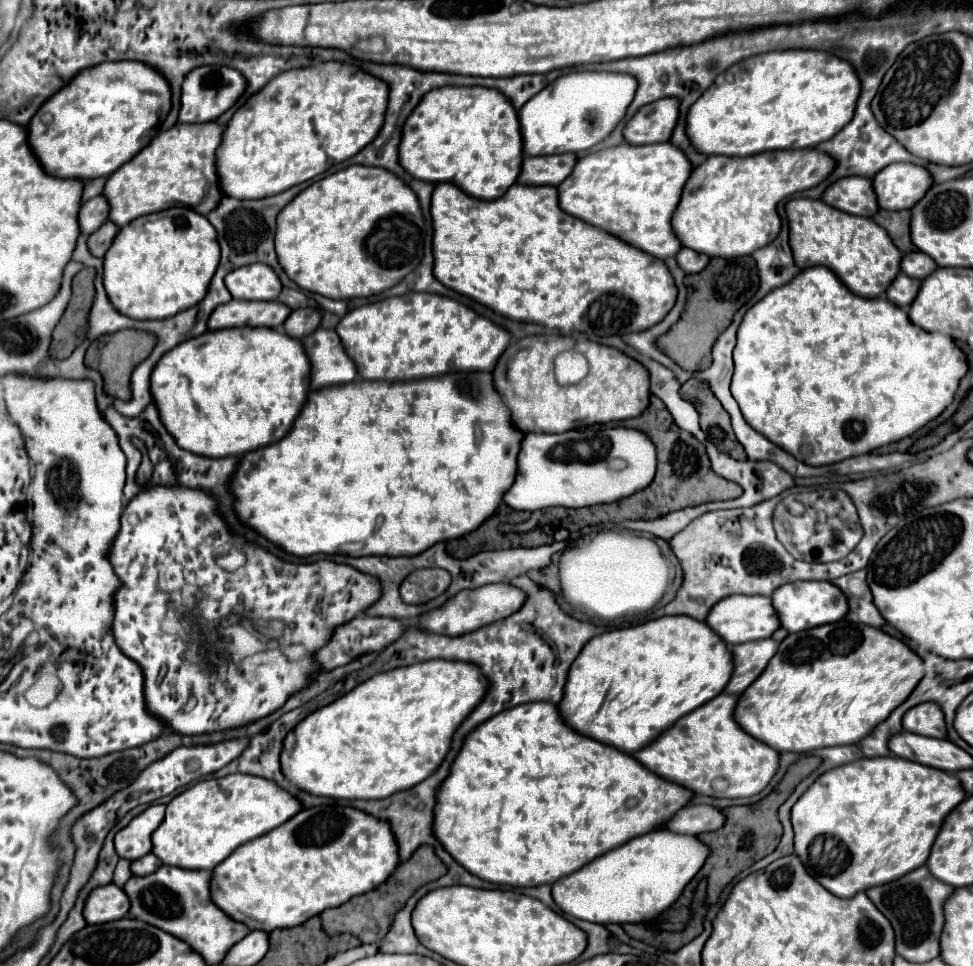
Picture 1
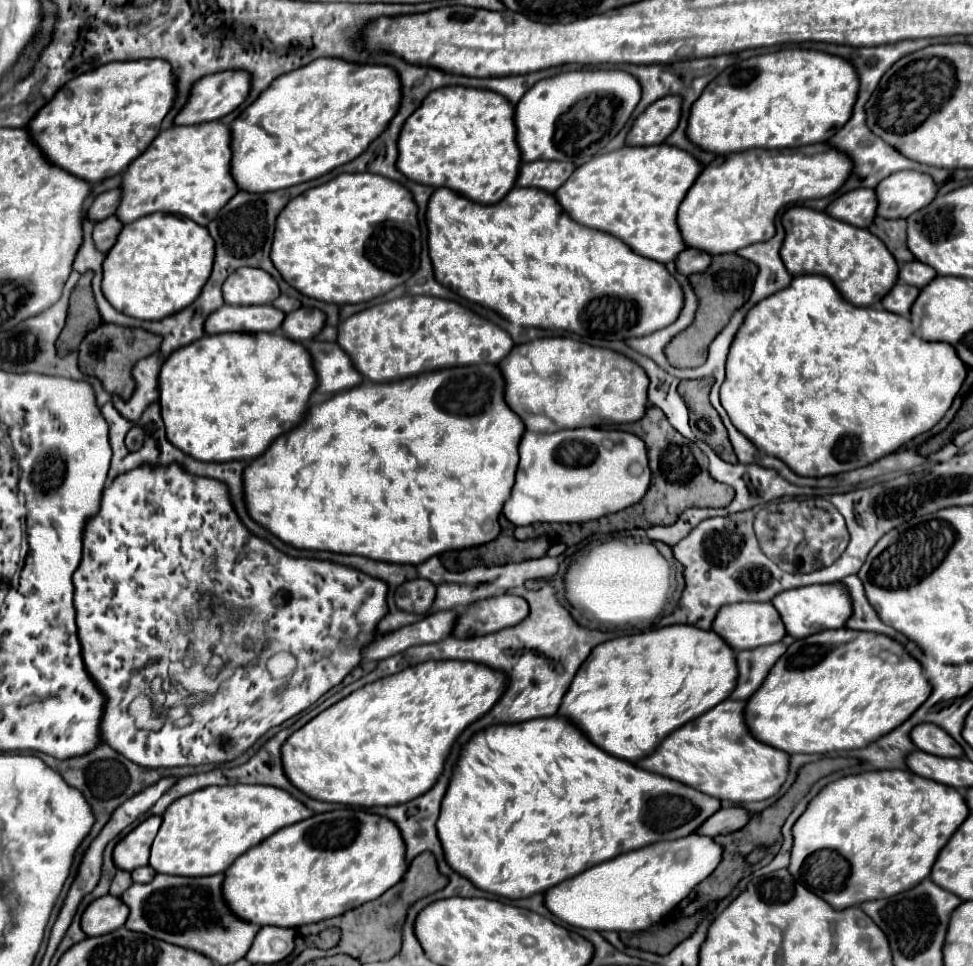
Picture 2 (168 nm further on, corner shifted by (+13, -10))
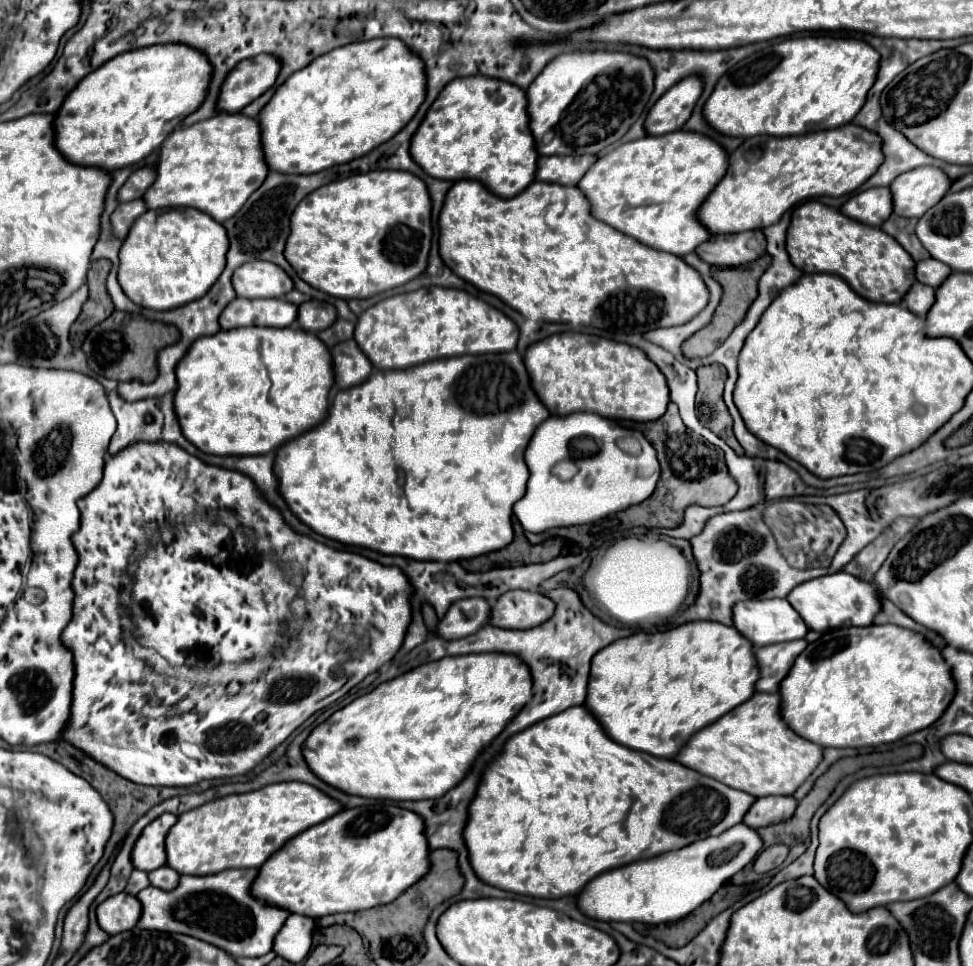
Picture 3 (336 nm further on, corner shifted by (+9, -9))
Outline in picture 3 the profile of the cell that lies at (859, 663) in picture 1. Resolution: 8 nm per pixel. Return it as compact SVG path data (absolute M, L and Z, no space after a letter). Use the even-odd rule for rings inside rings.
M896 625L842 627L808 643L780 683L780 715L802 739L820 747L876 747L932 725L954 697L950 665L918 633Z

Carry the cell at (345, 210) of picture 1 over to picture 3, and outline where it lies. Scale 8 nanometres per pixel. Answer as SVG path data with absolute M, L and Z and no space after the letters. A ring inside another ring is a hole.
M368 171L322 185L298 203L290 215L290 237L284 257L308 285L340 299L368 299L418 277L428 263L432 241L430 195L418 177L404 171Z

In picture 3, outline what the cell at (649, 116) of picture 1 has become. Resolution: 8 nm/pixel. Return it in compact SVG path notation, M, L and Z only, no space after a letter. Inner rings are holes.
M686 77L668 89L648 111L644 129L648 135L666 135L690 119L692 109L702 93L700 77Z

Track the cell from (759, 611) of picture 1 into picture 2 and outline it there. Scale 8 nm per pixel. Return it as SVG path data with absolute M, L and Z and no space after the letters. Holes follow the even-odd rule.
M738 602L724 606L714 620L714 632L718 632L734 650L758 648L764 644L776 644L786 636L784 622L771 602Z

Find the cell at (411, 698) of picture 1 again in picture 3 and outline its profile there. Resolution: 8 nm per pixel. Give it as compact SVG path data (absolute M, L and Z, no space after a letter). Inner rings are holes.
M480 653L444 657L442 661L414 667L332 713L324 723L312 729L302 745L302 757L318 779L348 795L392 801L438 799L462 781L480 749L526 705L530 691L530 671L514 655Z

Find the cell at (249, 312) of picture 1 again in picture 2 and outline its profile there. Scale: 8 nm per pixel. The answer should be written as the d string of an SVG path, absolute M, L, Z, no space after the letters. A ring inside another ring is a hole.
M224 304L206 320L206 334L220 332L276 332L286 314L270 304L232 306Z

